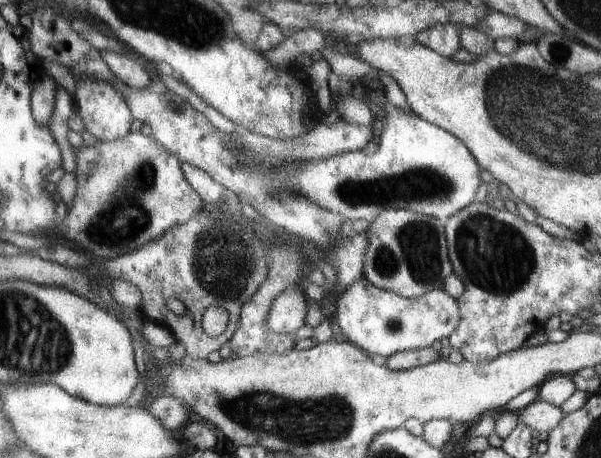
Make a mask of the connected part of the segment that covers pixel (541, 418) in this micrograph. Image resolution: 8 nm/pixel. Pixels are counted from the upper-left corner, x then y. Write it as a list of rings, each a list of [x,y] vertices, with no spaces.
[[[535,400],[516,414],[530,431],[536,430],[539,434],[549,433],[554,427],[558,427],[565,415],[560,408],[543,400]]]

